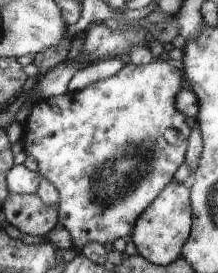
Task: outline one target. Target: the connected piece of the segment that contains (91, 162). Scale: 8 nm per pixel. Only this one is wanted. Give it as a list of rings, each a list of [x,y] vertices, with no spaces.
[[[165,56],[150,62],[150,64],[146,64],[146,66],[134,66],[134,64],[126,61],[124,68],[110,78],[100,79],[82,90],[76,90],[34,102],[34,106],[32,106],[26,122],[21,125],[22,135],[20,142],[22,142],[27,156],[32,156],[38,162],[37,172],[41,176],[44,176],[46,180],[50,180],[58,190],[58,223],[64,226],[70,234],[73,249],[82,249],[90,242],[97,242],[101,245],[108,244],[108,242],[114,243],[120,238],[130,236],[133,233],[137,219],[145,213],[146,209],[149,209],[149,206],[158,198],[166,186],[175,180],[174,174],[178,168],[185,165],[186,154],[189,150],[191,129],[188,127],[186,115],[182,114],[177,108],[178,94],[182,92],[182,88],[187,86],[184,83],[184,74],[185,72],[180,72],[178,68],[174,68],[170,64],[170,60]]]

